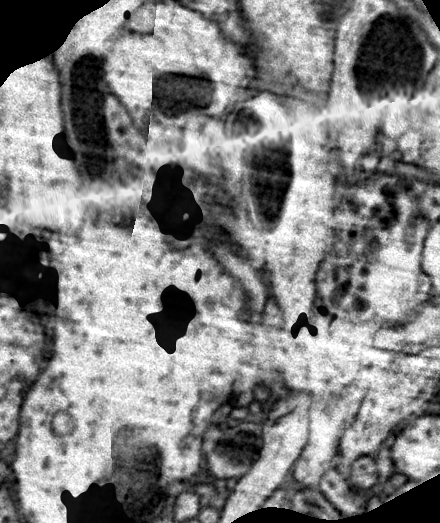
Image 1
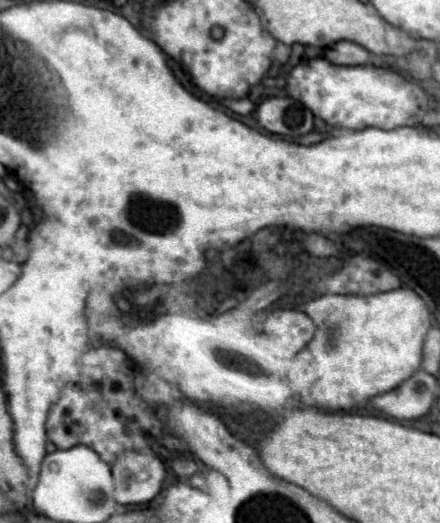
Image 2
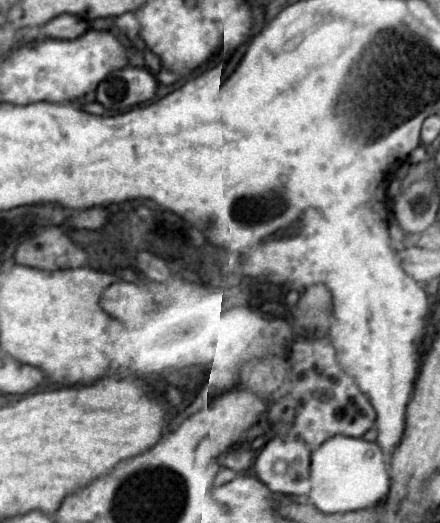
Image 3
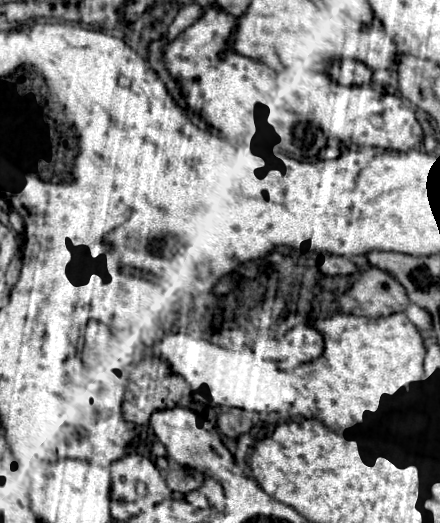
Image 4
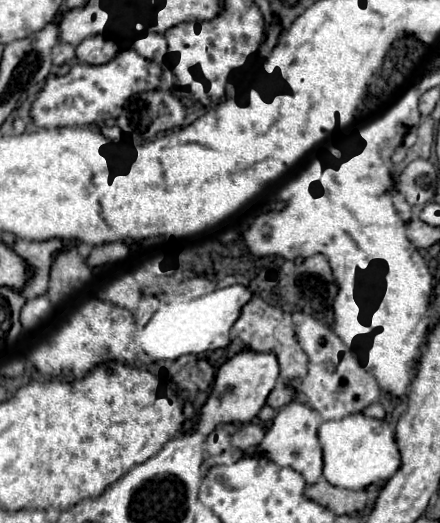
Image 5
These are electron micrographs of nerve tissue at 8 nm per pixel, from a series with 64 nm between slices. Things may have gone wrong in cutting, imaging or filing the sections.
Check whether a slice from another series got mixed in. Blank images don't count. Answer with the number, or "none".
none

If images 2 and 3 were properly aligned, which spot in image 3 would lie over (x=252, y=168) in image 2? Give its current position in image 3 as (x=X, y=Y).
(x=160, y=139)

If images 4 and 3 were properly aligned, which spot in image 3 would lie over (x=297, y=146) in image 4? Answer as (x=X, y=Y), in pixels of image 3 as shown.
(x=122, y=101)

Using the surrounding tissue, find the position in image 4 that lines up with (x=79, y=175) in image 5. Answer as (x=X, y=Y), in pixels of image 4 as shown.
(x=367, y=194)

